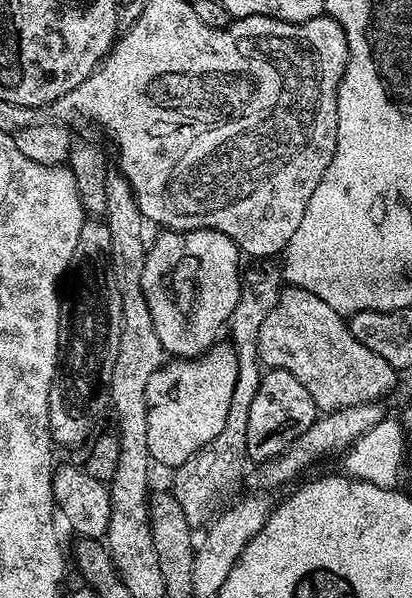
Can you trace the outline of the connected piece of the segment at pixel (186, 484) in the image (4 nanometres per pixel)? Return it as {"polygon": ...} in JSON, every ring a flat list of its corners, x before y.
{"polygon":[[257,262,253,269,246,271,241,278,239,302,231,314,227,325,227,336,237,355,237,377,235,391,231,394,231,408,227,410,227,422,223,422,223,430,207,446,203,446,187,462,172,473,172,495,183,508,187,522,192,526,204,525,210,519,209,511,217,504,217,499,227,492,233,492,237,483,245,476,247,465,247,414,251,414,251,402,255,399,255,390,259,390,259,382,263,375,262,365,257,358,257,339,259,326,263,326,263,318,275,306,281,297,283,272,273,262]]}

